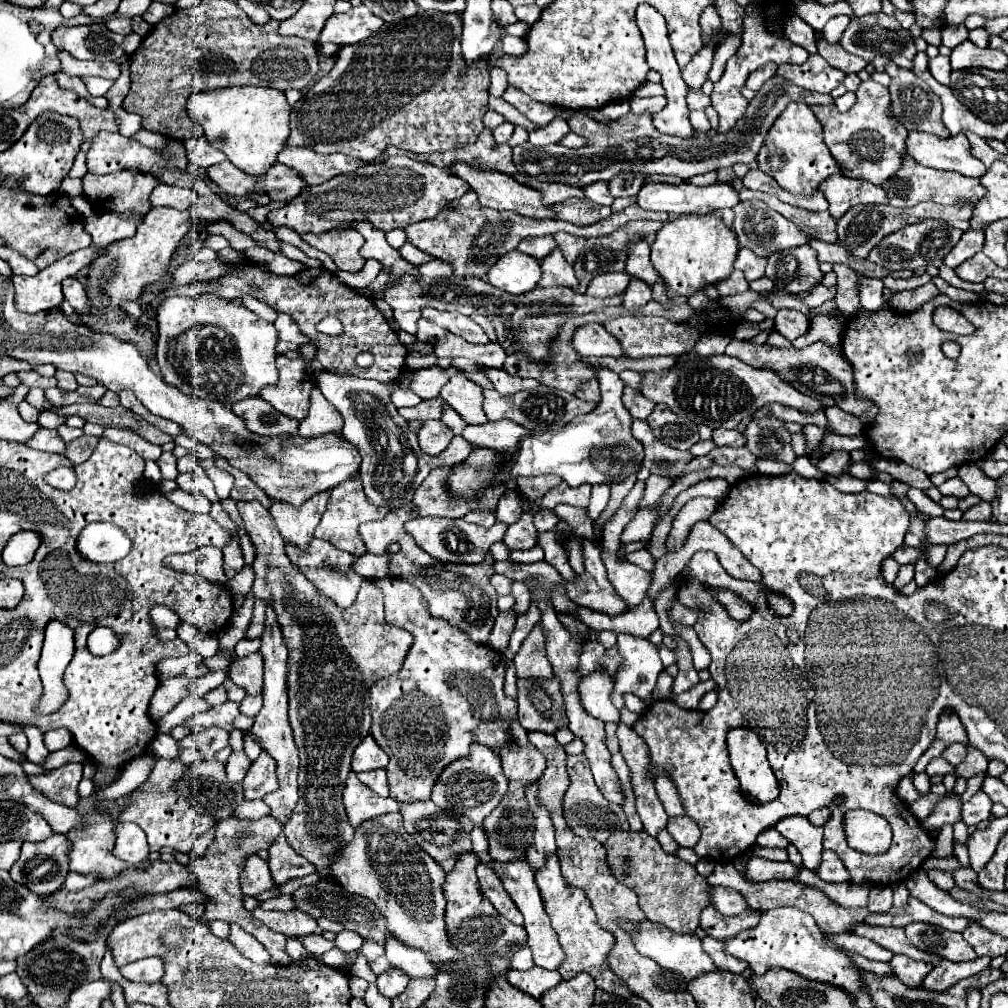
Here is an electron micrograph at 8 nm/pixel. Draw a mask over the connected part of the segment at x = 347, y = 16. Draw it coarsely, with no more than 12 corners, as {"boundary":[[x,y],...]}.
{"boundary":[[368,7],[334,13],[320,41],[358,43],[384,25]]}

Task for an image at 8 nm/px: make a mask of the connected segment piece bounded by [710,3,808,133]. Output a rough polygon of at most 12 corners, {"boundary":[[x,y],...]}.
{"boundary":[[758,3],[746,7],[742,45],[710,95],[718,133],[748,101],[742,87],[764,63],[804,63],[808,51],[770,35]]}

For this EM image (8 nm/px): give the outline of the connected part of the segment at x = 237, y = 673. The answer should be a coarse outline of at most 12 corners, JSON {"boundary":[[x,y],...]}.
{"boundary":[[262,655],[232,661],[228,677],[248,695],[262,693]]}

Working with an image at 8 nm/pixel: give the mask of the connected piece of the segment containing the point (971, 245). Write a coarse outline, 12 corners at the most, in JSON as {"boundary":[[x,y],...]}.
{"boundary":[[984,227],[968,229],[948,257],[948,267],[982,251]]}

